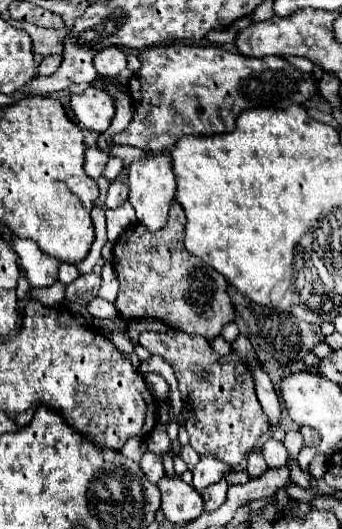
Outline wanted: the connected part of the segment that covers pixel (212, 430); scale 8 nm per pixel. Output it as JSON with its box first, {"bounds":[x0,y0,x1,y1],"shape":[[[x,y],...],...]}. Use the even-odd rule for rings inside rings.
{"bounds":[140,330,270,466],"shape":[[[170,330],[170,336],[144,332],[140,336],[140,344],[150,354],[162,356],[174,368],[182,400],[188,406],[182,408],[182,414],[186,418],[192,448],[198,454],[218,456],[230,466],[240,464],[244,456],[254,450],[260,436],[270,430],[268,416],[262,412],[256,398],[254,376],[248,360],[234,352],[220,356],[202,336],[188,336],[178,330]]]}

